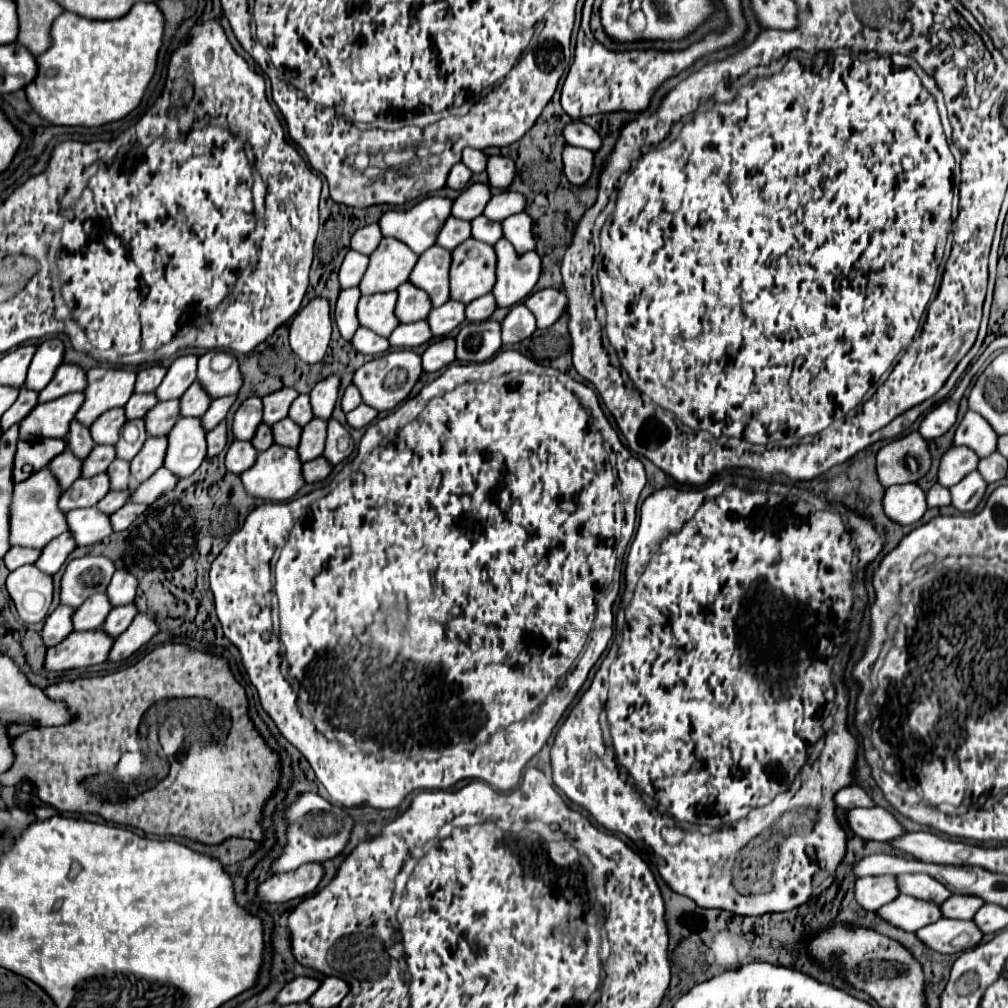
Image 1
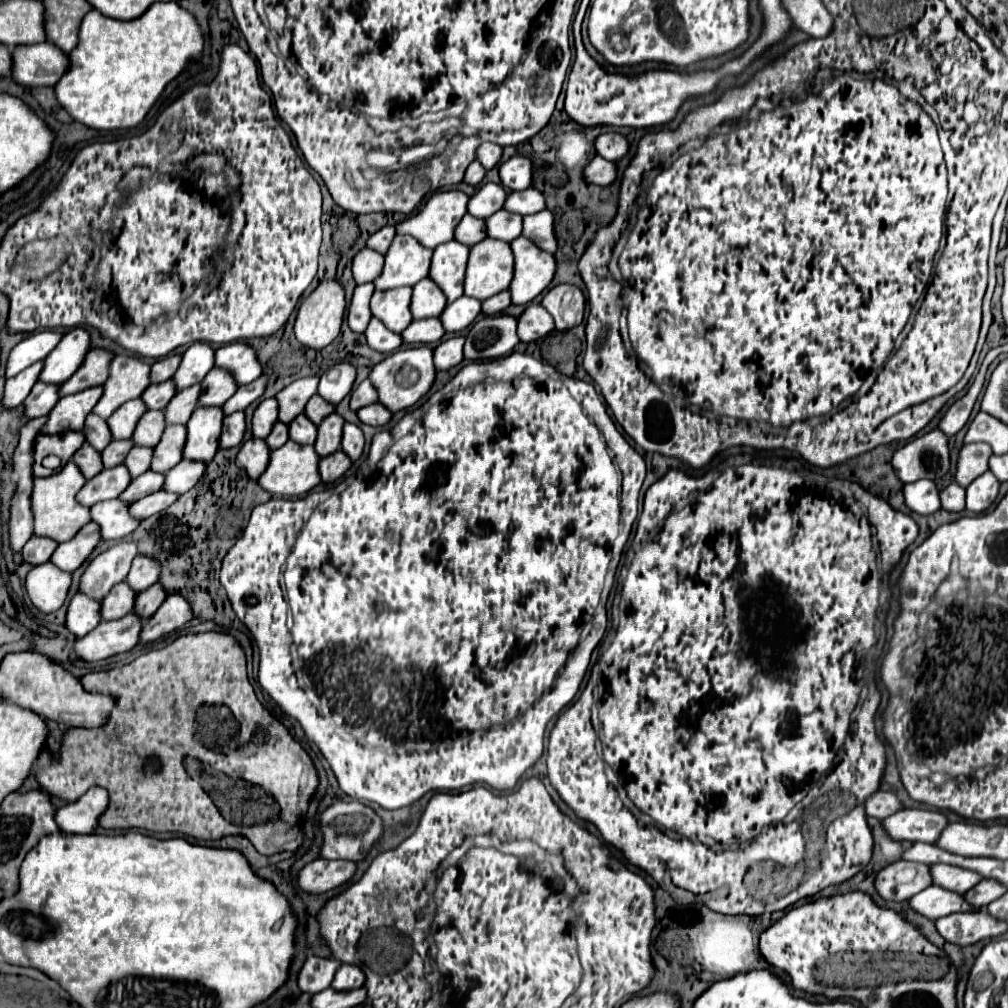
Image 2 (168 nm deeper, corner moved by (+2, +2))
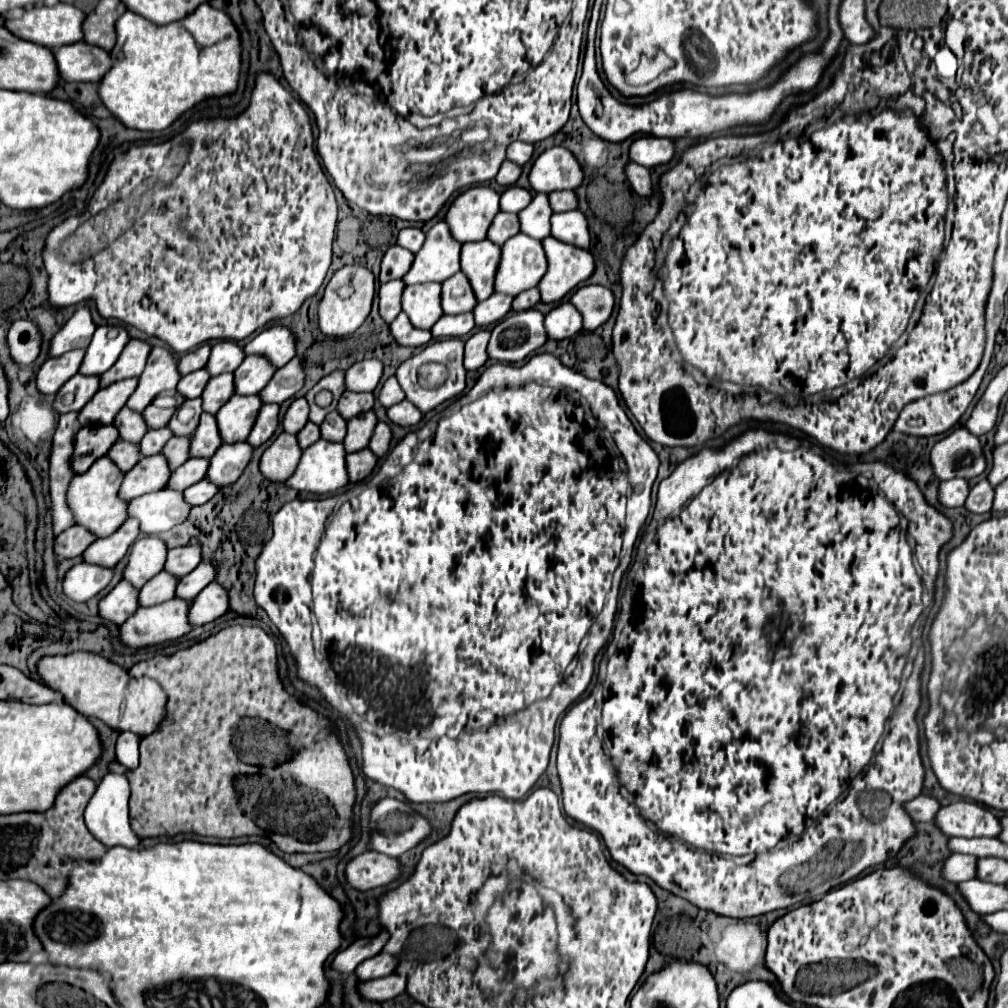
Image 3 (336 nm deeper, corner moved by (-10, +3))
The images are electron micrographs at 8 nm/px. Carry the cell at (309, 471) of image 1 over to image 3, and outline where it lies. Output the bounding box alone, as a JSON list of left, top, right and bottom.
[346,448,378,482]

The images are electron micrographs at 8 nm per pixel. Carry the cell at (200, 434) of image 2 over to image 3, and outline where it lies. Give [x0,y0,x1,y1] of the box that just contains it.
[216,394,262,444]

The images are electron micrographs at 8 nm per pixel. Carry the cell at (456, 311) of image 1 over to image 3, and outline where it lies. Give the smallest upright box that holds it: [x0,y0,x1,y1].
[474,294,512,326]

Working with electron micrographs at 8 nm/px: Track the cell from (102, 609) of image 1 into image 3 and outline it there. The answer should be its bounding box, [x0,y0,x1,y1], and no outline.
[140,570,180,606]

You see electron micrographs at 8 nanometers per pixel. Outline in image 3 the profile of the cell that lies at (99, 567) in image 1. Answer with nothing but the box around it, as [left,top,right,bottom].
[124,536,168,588]

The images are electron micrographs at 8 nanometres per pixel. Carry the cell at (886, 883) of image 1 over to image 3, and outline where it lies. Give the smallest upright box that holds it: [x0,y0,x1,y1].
[942,854,976,882]

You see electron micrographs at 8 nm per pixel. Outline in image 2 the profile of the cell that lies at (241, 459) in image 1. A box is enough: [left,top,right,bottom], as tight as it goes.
[236,439,270,479]

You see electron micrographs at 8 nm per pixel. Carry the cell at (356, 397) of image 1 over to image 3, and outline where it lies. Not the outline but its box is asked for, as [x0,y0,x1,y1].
[378,376,406,408]

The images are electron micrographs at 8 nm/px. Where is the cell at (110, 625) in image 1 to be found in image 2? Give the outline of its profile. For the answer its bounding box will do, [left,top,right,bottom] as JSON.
[132,585,166,619]

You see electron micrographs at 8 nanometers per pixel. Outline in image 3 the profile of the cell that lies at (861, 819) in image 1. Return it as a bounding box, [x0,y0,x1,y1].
[936,802,1000,836]

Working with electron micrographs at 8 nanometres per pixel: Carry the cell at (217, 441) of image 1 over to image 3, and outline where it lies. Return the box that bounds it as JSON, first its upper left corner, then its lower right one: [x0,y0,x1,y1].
[248,404,280,446]

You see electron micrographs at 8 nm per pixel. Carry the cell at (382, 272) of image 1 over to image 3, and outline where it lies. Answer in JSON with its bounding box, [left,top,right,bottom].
[402,222,462,284]

